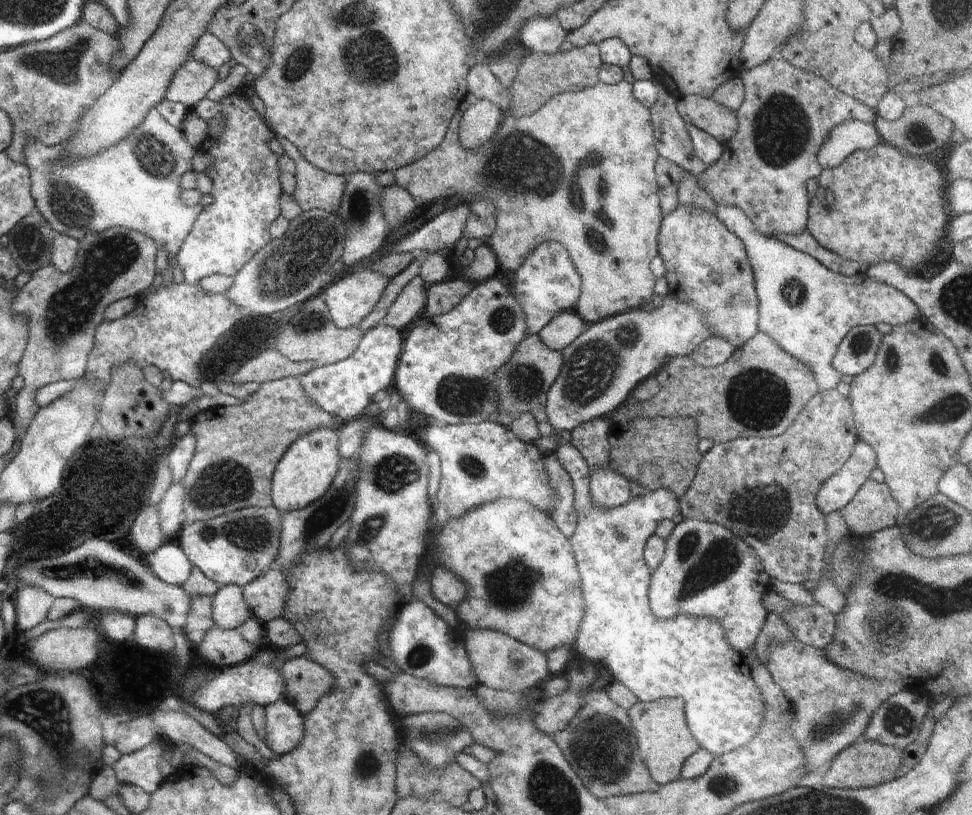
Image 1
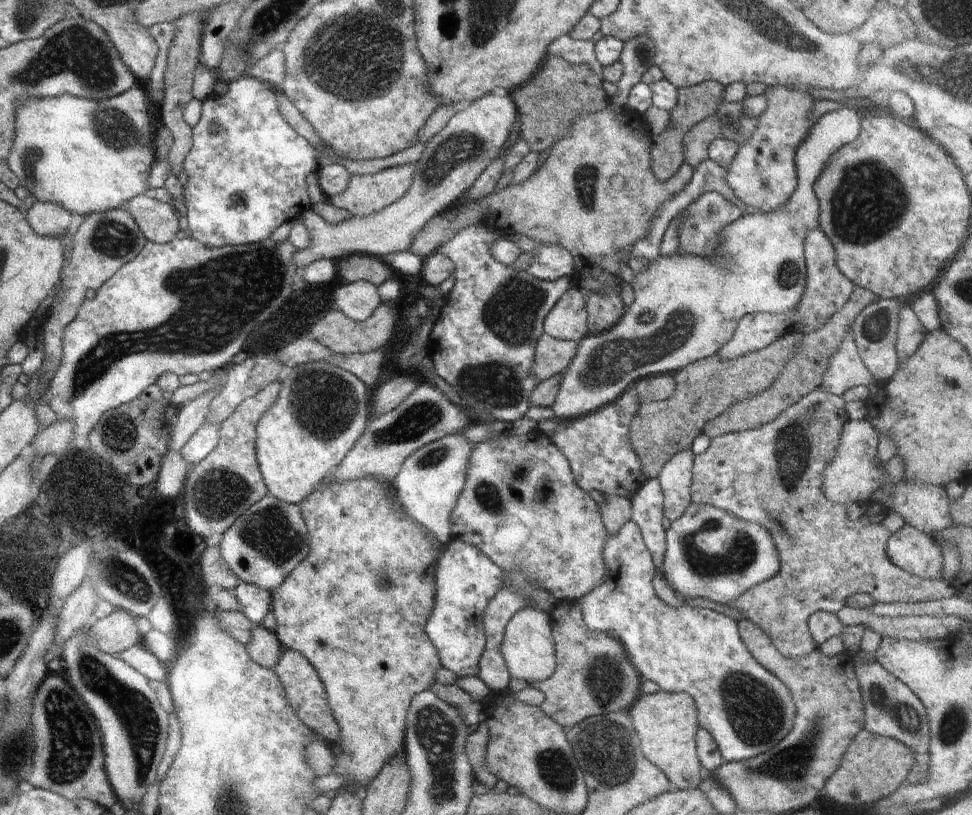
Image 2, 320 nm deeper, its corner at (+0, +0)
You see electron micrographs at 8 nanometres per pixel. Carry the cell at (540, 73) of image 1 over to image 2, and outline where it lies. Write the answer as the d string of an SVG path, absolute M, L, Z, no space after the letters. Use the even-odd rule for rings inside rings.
M548 55L536 72L536 76L513 89L510 94L518 109L517 120L522 124L519 128L520 138L528 143L531 151L540 153L570 135L571 130L568 128L572 127L581 115L601 111L610 104L610 97L604 91L602 82L603 80L590 67L575 65L556 55Z

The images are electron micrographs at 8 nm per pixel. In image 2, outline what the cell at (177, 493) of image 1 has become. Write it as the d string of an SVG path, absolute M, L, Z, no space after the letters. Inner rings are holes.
M208 421L202 423L181 450L186 462L196 464L211 450L214 450L219 441L220 429L221 423L209 423Z

